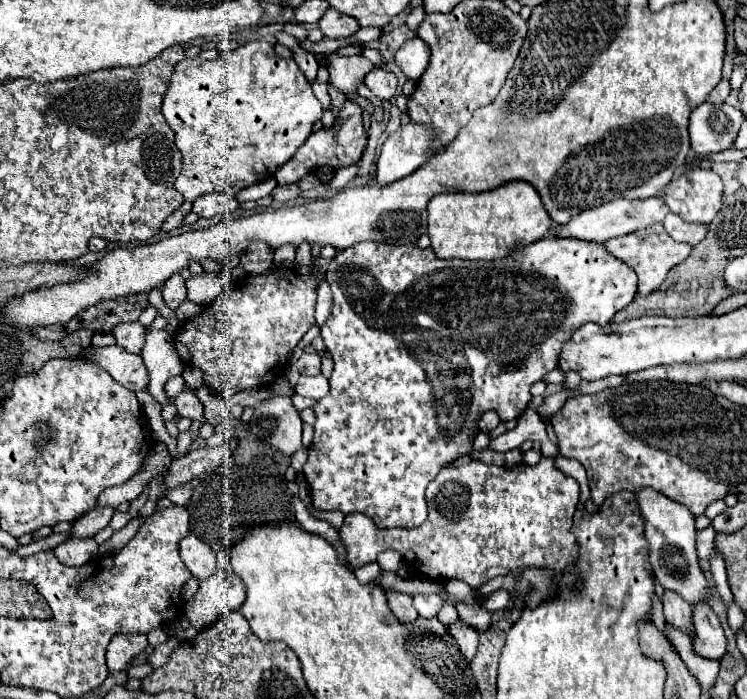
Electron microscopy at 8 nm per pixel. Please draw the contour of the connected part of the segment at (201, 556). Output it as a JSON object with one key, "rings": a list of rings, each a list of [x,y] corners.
{"rings":[[[189,534],[179,542],[179,556],[187,566],[187,570],[199,580],[205,580],[217,572],[215,552],[211,550],[209,544],[205,544],[193,534]]]}

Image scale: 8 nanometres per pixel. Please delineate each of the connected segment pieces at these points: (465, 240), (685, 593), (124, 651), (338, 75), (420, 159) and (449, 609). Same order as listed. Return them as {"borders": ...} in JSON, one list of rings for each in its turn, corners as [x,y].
{"borders":[[[[509,182],[503,184],[491,192],[483,194],[463,194],[463,192],[445,192],[439,196],[433,196],[427,204],[427,234],[431,230],[431,248],[435,256],[451,260],[451,258],[463,258],[463,260],[497,260],[503,256],[509,256],[511,250],[523,248],[533,244],[535,240],[541,240],[551,230],[551,220],[543,208],[543,202],[539,200],[539,194],[531,184],[527,182]]],[[[653,488],[637,490],[637,498],[639,498],[641,514],[647,524],[645,536],[651,546],[651,564],[653,564],[657,582],[665,590],[677,592],[689,604],[709,602],[711,600],[711,584],[703,576],[703,570],[701,570],[699,558],[697,558],[695,516],[683,504],[677,504],[677,502],[665,498],[663,494],[655,492]]],[[[147,634],[139,636],[113,636],[107,648],[107,666],[111,672],[125,670],[127,664],[147,648]]],[[[329,54],[325,56],[325,62],[329,66],[329,82],[335,84],[343,94],[355,94],[357,84],[363,82],[365,74],[371,70],[371,60],[361,56],[339,56]]],[[[409,122],[399,126],[399,130],[393,132],[381,148],[381,156],[377,160],[377,184],[387,186],[425,164],[429,160],[431,140],[433,130],[425,124]]],[[[445,602],[443,604],[443,608],[439,610],[439,622],[443,622],[443,624],[451,624],[451,622],[455,622],[457,620],[457,612],[455,612],[455,606],[451,604],[451,602]]]]}

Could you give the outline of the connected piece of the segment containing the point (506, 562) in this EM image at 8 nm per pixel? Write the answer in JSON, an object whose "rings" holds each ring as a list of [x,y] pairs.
{"rings":[[[541,458],[541,462],[537,466],[529,466],[529,464],[515,464],[515,466],[495,466],[495,464],[483,464],[483,462],[469,462],[465,466],[459,466],[459,468],[443,468],[435,480],[431,480],[431,484],[427,486],[427,504],[429,504],[429,516],[425,520],[425,524],[421,524],[419,528],[413,528],[413,530],[403,530],[403,528],[377,528],[375,522],[365,516],[365,514],[347,514],[345,516],[345,522],[343,522],[343,534],[341,534],[341,528],[339,528],[339,536],[347,548],[347,564],[357,570],[369,562],[373,562],[377,558],[377,554],[385,552],[385,550],[397,550],[405,556],[405,562],[409,566],[409,570],[417,576],[427,576],[427,578],[435,578],[439,582],[445,582],[445,580],[463,580],[467,582],[469,586],[477,588],[479,584],[495,578],[495,576],[501,576],[503,572],[523,572],[527,568],[545,568],[545,570],[553,570],[555,574],[561,574],[563,570],[567,570],[575,558],[577,558],[577,544],[575,544],[575,536],[571,532],[571,524],[573,524],[573,514],[575,514],[575,506],[579,502],[579,484],[575,478],[559,472],[555,466],[553,466],[553,458]]]}

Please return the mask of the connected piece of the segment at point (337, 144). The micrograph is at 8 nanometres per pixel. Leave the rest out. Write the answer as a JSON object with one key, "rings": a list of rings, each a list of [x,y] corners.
{"rings":[[[345,100],[335,124],[331,128],[319,128],[319,130],[311,132],[311,136],[297,150],[297,154],[291,160],[287,160],[287,164],[283,164],[283,168],[279,168],[279,172],[275,172],[275,178],[279,184],[293,184],[299,178],[303,178],[305,174],[313,172],[315,168],[323,168],[323,166],[343,168],[343,166],[357,164],[363,156],[365,146],[367,146],[367,134],[365,134],[365,126],[363,126],[361,106],[355,100]]]}

